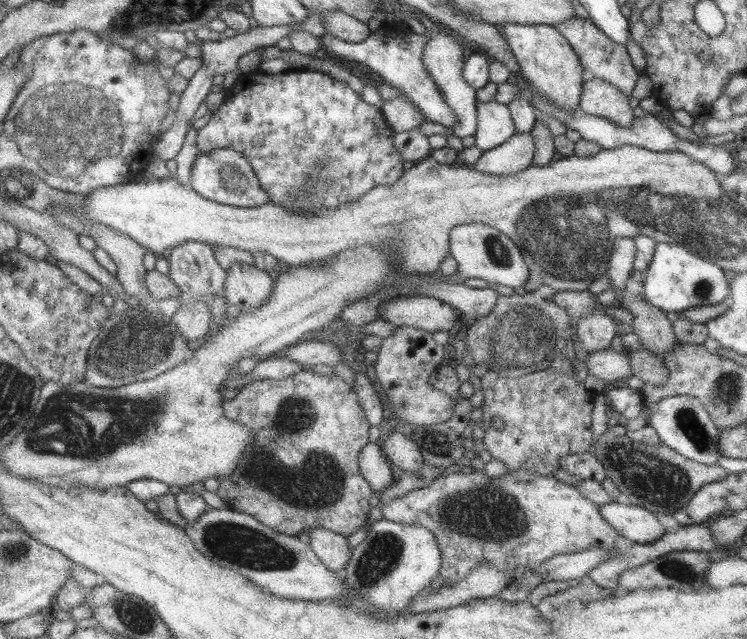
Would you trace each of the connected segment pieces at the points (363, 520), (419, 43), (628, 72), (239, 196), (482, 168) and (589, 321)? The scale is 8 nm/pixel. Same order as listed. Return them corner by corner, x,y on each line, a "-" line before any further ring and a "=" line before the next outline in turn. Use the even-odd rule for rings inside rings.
304,367
297,374
287,376
283,380
253,380
253,382
249,382
243,388
238,389
237,395
233,398
223,399
222,411
225,418
239,422
243,427
249,428
253,432
253,443
245,449
244,456
239,459
236,468
237,472
231,473
229,477
215,478
218,482
216,495
226,503
229,509
253,516
253,519
256,519
260,524
268,526
268,528
271,528
271,531
281,532
287,536
296,536
302,532
307,532
309,529
319,528
329,530
334,534
348,536
369,523
375,513
369,506
369,496
371,496
372,490
359,472
357,456
359,456
361,448
369,442
367,439
367,429
370,427
370,424
365,418
363,409
361,409
357,402
355,391
341,377
337,374
322,374
321,376
309,370
308,367
=
377,29
371,31
367,39
357,43
335,39
331,34
323,34
319,40
324,51
333,53
346,61
365,64
371,72
375,72
384,79
386,84
403,92
420,109
425,120
443,125
443,127
453,127
456,124
458,118
454,111
446,104
445,98
441,92
438,92
429,72
425,72
424,69
422,55
428,40
427,33
421,35
410,30
407,34
401,30
=
575,14
571,15
567,21
552,24
552,26
565,38
569,47
575,52
578,62
587,76
607,82
625,96
630,97
639,76
635,68
632,68
625,45
609,40
588,18
583,19
=
217,148
205,153
199,151
191,165
189,186
207,201
230,207
253,208
269,202
266,193
259,187
249,161
231,148
=
516,132
513,136
509,136
503,144
482,151
478,159
472,159
472,169
481,172
481,174
491,176
511,176
511,174
525,170
525,168
531,165
532,155
534,153
534,142
531,138
529,133
520,134
=
597,307
591,313
579,317
574,324
574,334
589,354
610,348
611,340
617,336
616,325
617,322
611,315
603,313
603,309

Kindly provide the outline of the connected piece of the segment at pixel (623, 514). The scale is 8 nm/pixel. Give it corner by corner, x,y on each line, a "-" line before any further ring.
620,499
599,505
599,513
618,534
633,543
651,543
665,534
653,513

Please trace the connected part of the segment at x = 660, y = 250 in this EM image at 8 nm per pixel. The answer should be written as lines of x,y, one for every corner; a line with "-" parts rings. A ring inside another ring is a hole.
656,243
654,253
642,274
641,299
663,312
681,312
693,306
723,302
729,290
725,271
716,264
677,244

